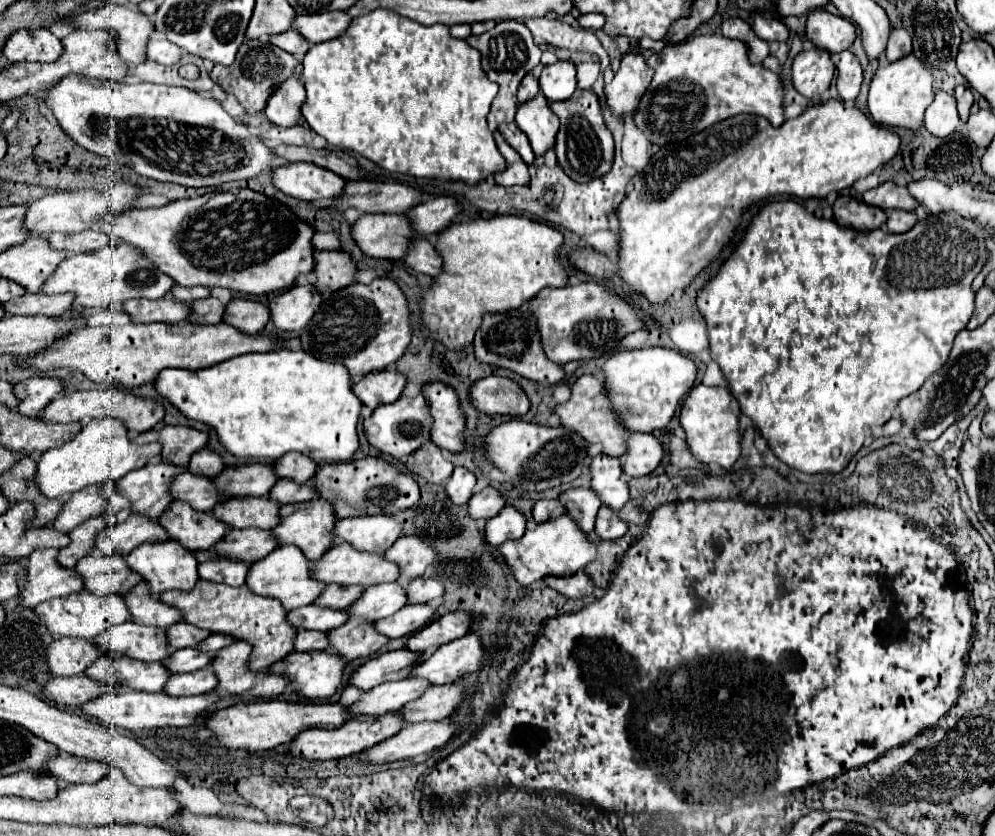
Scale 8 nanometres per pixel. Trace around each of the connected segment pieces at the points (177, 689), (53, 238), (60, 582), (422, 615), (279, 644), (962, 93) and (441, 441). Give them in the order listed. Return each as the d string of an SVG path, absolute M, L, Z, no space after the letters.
M211 668L207 670L197 670L189 674L173 674L171 682L165 686L165 694L171 696L195 696L195 694L205 694L213 692L217 688L219 680L215 678L215 672Z
M83 230L77 234L51 234L47 240L49 240L51 248L69 250L73 254L99 250L99 248L115 242L109 234L103 234L101 230Z
M45 548L35 550L27 560L27 582L21 592L21 602L27 608L37 606L39 602L67 596L83 590L83 580L75 570L63 568L57 562L59 550Z
M427 602L427 604L407 604L403 610L395 612L391 618L381 618L375 622L375 628L385 634L387 638L401 638L407 634L413 634L421 630L423 626L429 624L437 610L437 602Z
M199 580L197 586L191 592L185 590L169 590L161 594L161 600L167 602L169 606L175 606L183 612L185 622L195 624L199 628L205 628L209 632L221 632L221 634L231 634L239 640L247 640L253 644L253 654L251 654L251 670L263 672L275 662L283 660L287 654L293 652L293 642L295 642L295 626L287 622L287 610L283 610L281 602L275 602L271 598L263 598L249 590L249 586L241 588L231 588L227 584L217 584L217 582L207 582Z
M957 86L955 98L957 98L957 108L959 108L959 118L965 122L969 118L969 110L973 106L973 92L965 86Z
M433 382L423 386L423 394L429 400L433 416L431 440L449 452L463 452L467 420L457 392L443 382Z

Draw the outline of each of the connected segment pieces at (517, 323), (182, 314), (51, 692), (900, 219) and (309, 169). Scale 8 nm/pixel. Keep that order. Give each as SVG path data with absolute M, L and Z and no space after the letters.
M527 306L515 308L511 312L485 314L479 330L475 332L473 346L475 346L475 356L477 356L479 362L509 368L517 374L523 374L529 380L535 380L535 382L541 382L541 384L547 384L547 386L555 386L565 376L563 366L545 358L533 312Z
M171 294L159 298L159 300L127 300L123 304L123 310L131 316L133 322L165 322L165 324L175 324L183 322L187 314L191 314L189 306L183 302L177 302L171 298Z
M81 674L67 678L51 678L45 684L43 692L47 700L53 700L59 706L83 706L91 698L111 692L111 686L99 686L99 682L91 682L89 678L85 678L85 674Z
M891 210L889 212L889 220L887 220L887 228L893 234L901 234L913 228L913 224L917 222L917 214L909 212L909 210Z
M295 162L275 170L273 184L287 196L299 200L331 202L339 194L343 194L343 186L347 182L339 174L327 168L307 164L307 162Z

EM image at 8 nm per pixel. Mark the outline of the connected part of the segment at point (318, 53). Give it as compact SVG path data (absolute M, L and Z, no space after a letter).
M373 10L371 14L365 14L361 18L353 18L349 28L341 36L337 36L329 42L313 44L309 48L309 52L303 58L303 82L305 82L305 90L307 90L307 100L303 102L301 112L303 112L303 118L307 120L307 124L317 134L321 134L329 144L345 148L345 150L353 150L353 152L373 160L375 164L379 164L381 168L385 168L389 172L403 172L403 174L411 174L417 178L445 178L445 180L463 180L467 184L477 184L479 180L487 178L489 174L501 172L505 168L505 158L497 150L493 132L487 126L487 114L489 114L491 102L493 102L499 86L495 82L491 82L487 78L487 74L483 74L481 54L475 48L467 46L465 40L453 38L449 34L449 28L443 24L423 26L415 20L397 16L391 10Z

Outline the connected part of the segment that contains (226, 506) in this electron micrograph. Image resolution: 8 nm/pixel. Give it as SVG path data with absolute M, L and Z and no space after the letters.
M227 498L213 508L213 516L231 528L273 530L279 524L281 504L271 498Z

